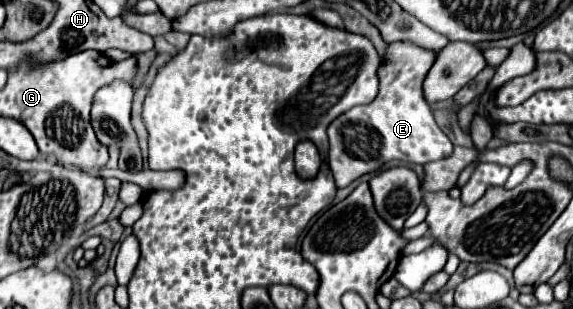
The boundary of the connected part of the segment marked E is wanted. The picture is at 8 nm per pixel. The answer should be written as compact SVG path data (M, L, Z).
M410 41L390 43L386 59L378 69L378 97L368 105L358 105L342 113L328 127L328 165L334 173L338 187L350 185L360 175L372 173L392 159L424 165L450 157L454 145L440 131L430 107L422 97L422 81L430 71L432 63L434 53L428 49L422 49Z

